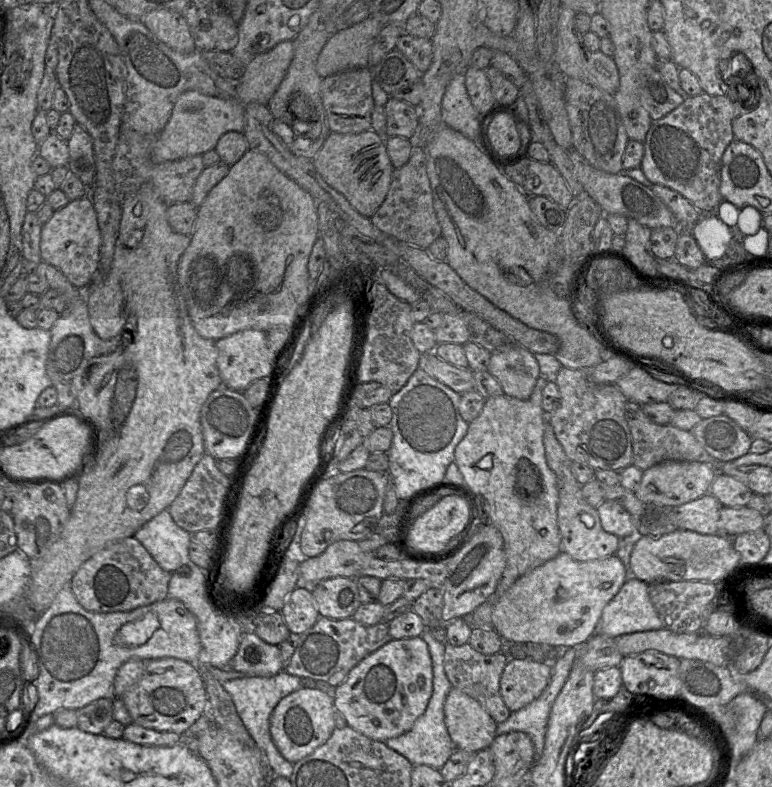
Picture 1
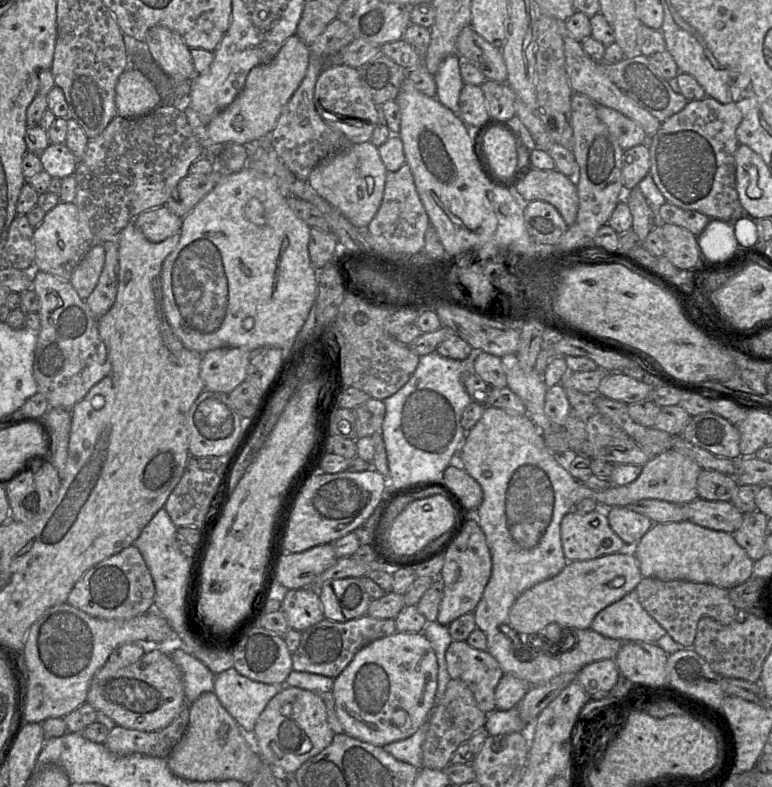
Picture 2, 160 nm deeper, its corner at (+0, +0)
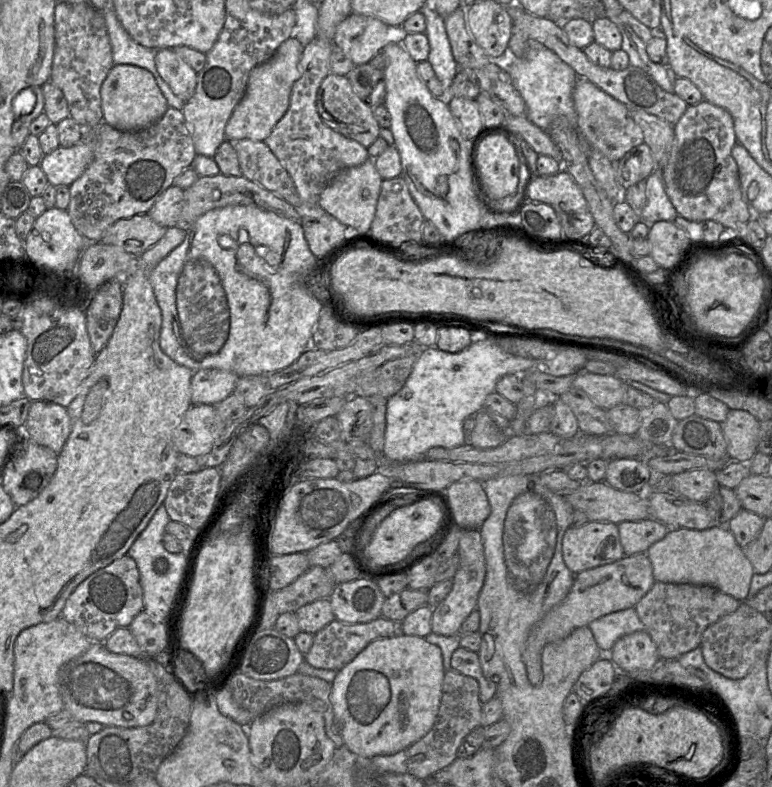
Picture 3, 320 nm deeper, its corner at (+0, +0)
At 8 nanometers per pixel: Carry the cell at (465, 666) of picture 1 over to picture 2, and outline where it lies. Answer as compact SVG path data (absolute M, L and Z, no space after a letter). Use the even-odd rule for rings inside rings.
M452 641L445 654L451 679L464 682L472 691L479 708L489 714L496 710L495 690L504 675L497 660L488 652L471 647L466 641Z

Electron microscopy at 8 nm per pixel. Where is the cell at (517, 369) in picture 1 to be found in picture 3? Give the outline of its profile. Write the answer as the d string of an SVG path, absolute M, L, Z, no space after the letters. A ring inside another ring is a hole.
M588 521L577 528L569 527L562 538L562 557L573 574L613 563L623 556L617 524L612 522Z

